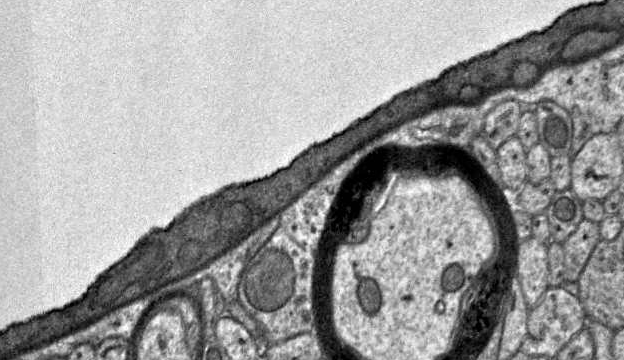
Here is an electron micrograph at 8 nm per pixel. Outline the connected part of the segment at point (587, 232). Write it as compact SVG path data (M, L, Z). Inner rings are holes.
M583 218L576 230L562 243L564 281L577 282L600 239L599 223Z

